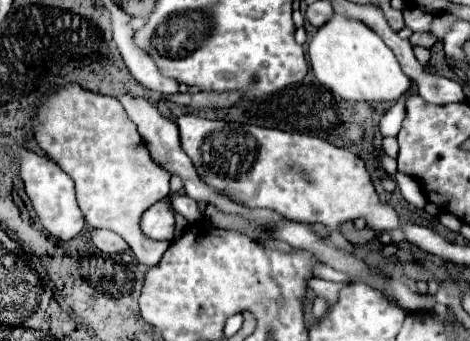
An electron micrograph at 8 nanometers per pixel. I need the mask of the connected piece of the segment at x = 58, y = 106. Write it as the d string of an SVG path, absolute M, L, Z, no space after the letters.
M72 85L70 89L58 89L58 93L46 97L46 101L42 101L42 105L38 107L34 129L36 141L46 151L46 155L54 159L74 179L78 205L84 213L86 223L90 227L110 229L118 233L130 243L136 259L142 265L156 265L162 259L164 251L170 247L170 241L152 241L150 237L146 237L140 231L140 217L148 207L152 207L156 201L170 193L170 173L150 157L134 121L128 119L122 103L116 101L116 97L84 91L80 89L80 85Z

